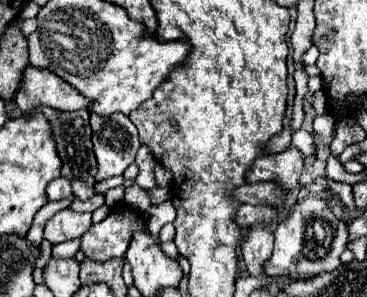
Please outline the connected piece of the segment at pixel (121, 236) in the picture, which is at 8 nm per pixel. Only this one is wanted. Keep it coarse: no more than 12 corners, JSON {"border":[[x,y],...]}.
{"border":[[125,204],[81,236],[87,258],[125,258],[141,214]]}

